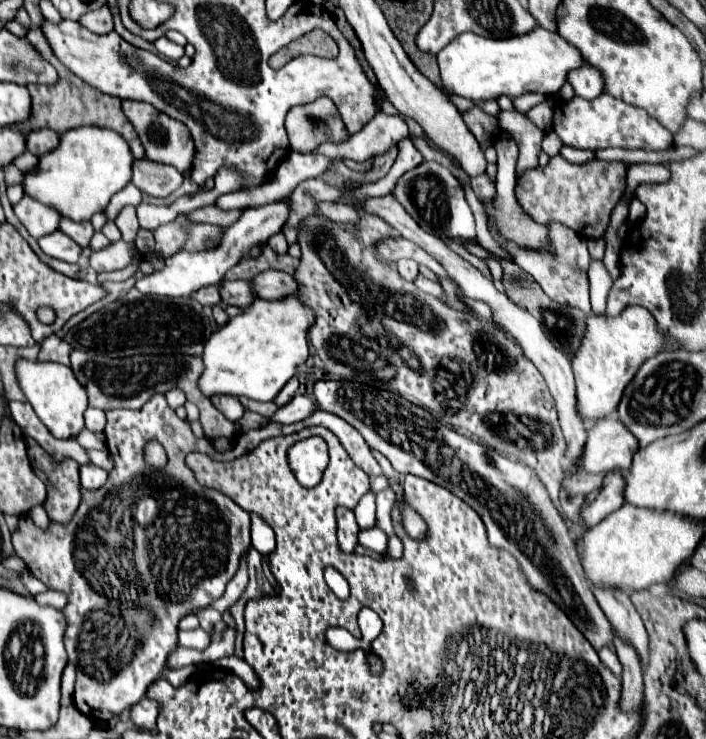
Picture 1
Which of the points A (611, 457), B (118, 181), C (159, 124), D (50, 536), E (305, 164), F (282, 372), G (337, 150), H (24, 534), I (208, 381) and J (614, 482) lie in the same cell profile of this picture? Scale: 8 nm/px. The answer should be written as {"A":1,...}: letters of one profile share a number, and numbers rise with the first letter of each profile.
{"A":1,"B":2,"C":3,"D":4,"E":5,"F":6,"G":7,"H":4,"I":6,"J":8}

